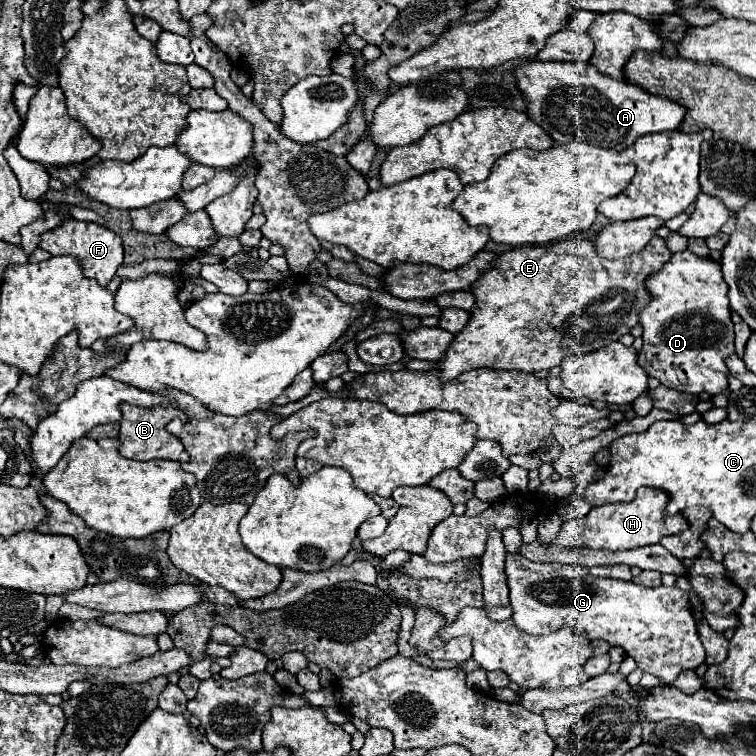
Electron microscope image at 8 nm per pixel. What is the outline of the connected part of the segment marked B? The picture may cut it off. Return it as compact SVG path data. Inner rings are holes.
M123 403L121 405L121 429L119 429L119 453L127 459L139 459L139 461L151 461L151 459L171 459L171 461L179 461L185 463L189 459L189 455L185 453L181 441L177 437L173 437L171 433L165 431L165 425L175 419L175 417L183 417L183 413L179 409L173 407L137 407L137 405L129 405Z

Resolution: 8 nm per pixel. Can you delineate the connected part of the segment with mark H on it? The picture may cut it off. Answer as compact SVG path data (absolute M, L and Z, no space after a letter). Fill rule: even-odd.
M645 487L637 491L637 497L631 503L613 503L613 505L593 507L587 517L565 521L559 535L553 539L553 545L589 547L589 549L603 549L603 551L625 551L625 549L659 543L665 535L679 533L689 527L683 515L665 515L667 501L669 497L665 495L665 491Z

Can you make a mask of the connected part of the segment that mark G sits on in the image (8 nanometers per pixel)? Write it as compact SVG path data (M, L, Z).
M509 553L505 557L505 575L509 585L509 601L513 603L513 623L519 631L529 635L549 635L557 629L571 627L575 633L585 633L592 641L604 641L619 645L629 657L637 661L637 667L645 673L659 677L665 683L673 683L683 669L697 669L705 663L705 649L697 635L695 619L689 611L689 595L677 587L643 587L633 581L603 579L589 575L587 567L561 565L561 563L533 563L523 555Z

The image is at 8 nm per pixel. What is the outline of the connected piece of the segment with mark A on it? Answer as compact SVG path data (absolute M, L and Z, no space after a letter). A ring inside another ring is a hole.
M533 61L519 67L515 75L529 103L527 115L541 125L557 145L585 141L597 147L623 151L643 135L679 129L687 113L679 103L649 95L633 83L621 83L599 73L591 63Z

